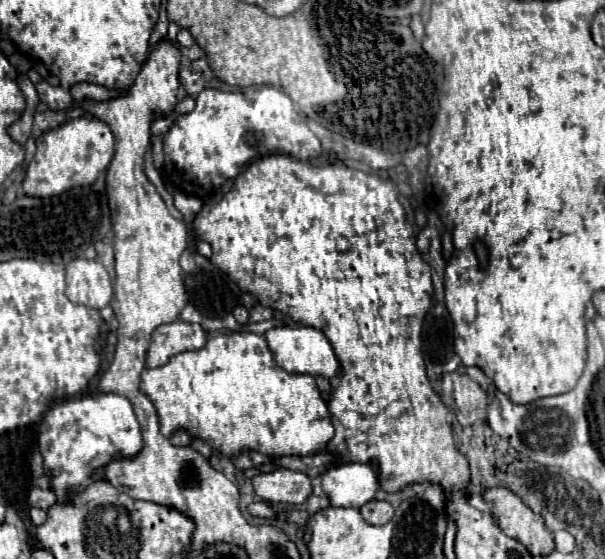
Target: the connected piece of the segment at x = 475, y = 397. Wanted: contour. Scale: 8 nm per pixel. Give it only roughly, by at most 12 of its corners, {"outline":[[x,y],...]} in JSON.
{"outline":[[466,374],[442,376],[442,400],[462,426],[486,422],[486,392]]}

